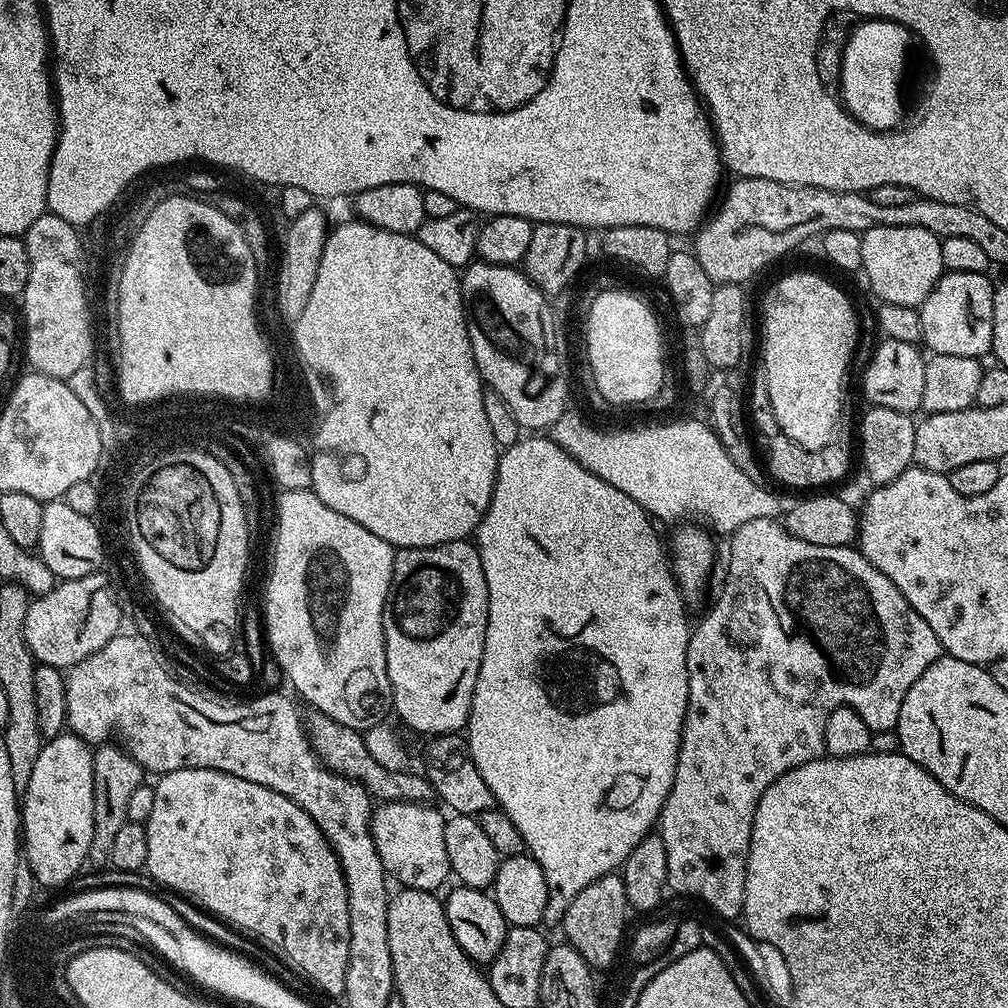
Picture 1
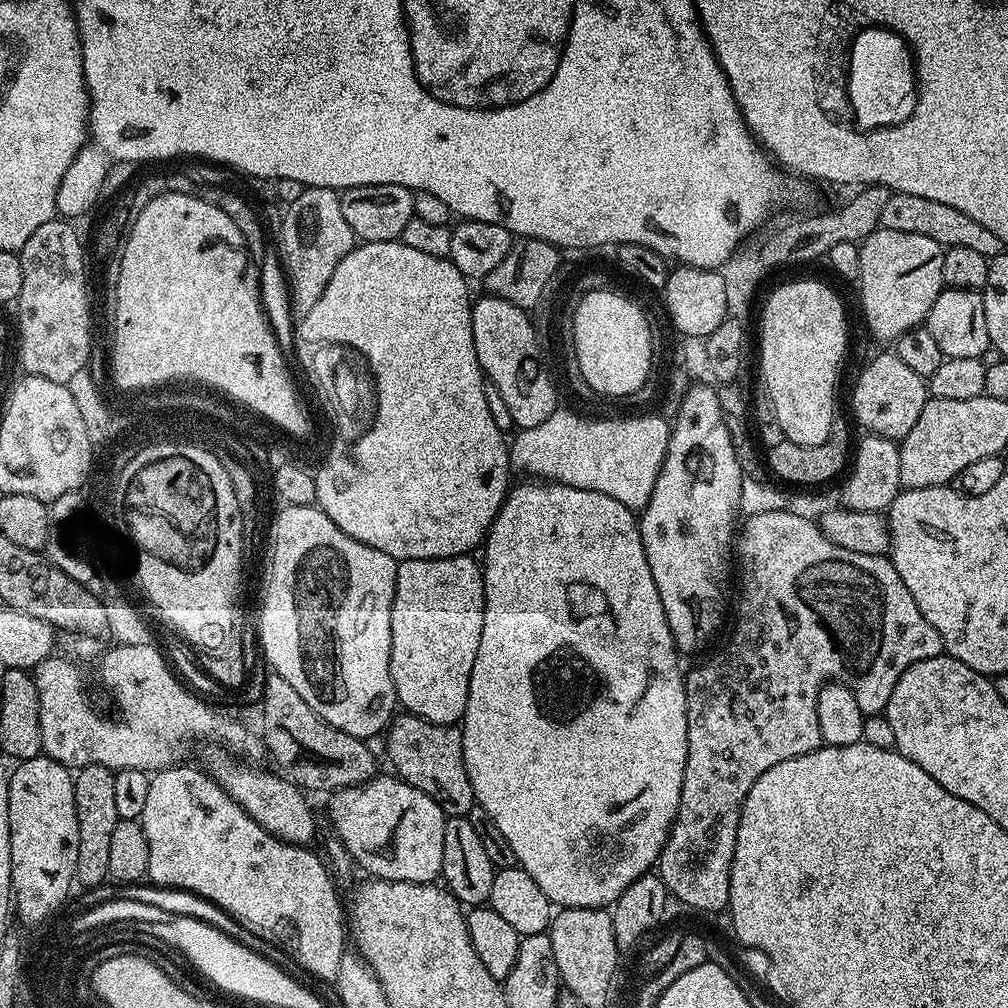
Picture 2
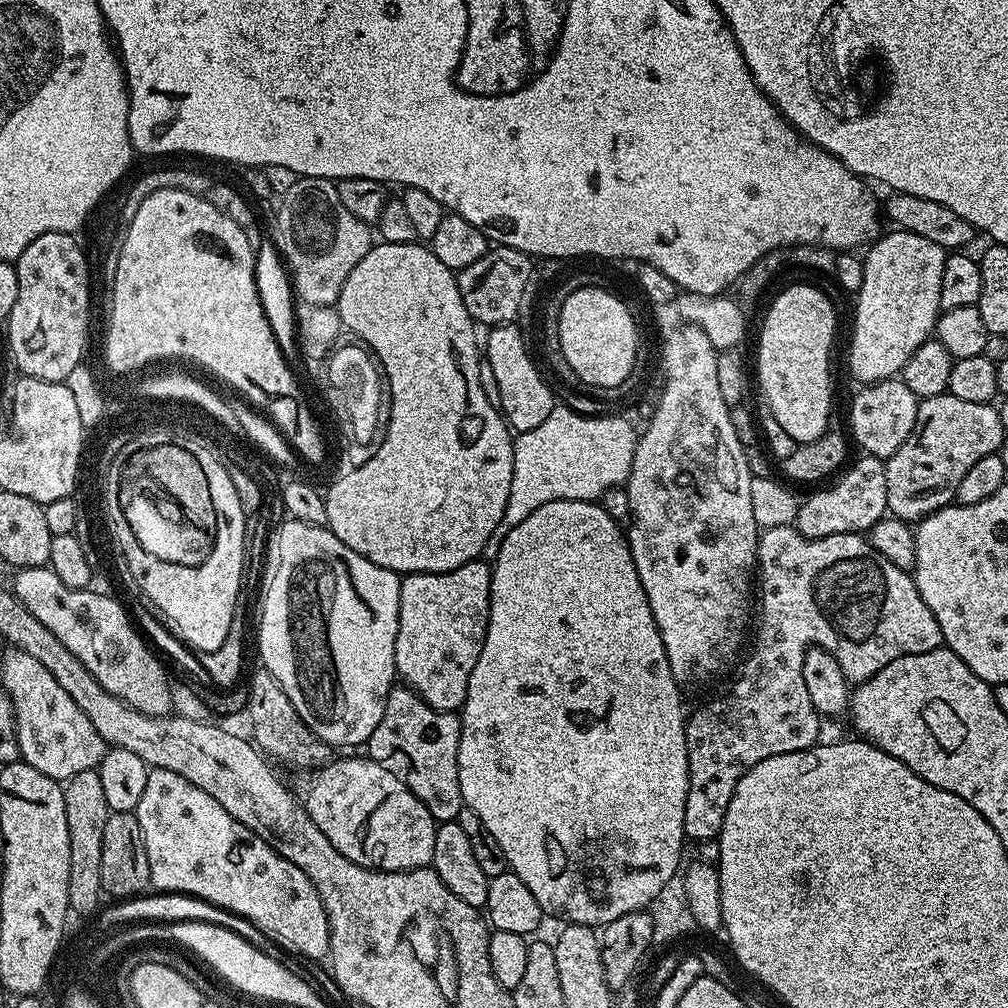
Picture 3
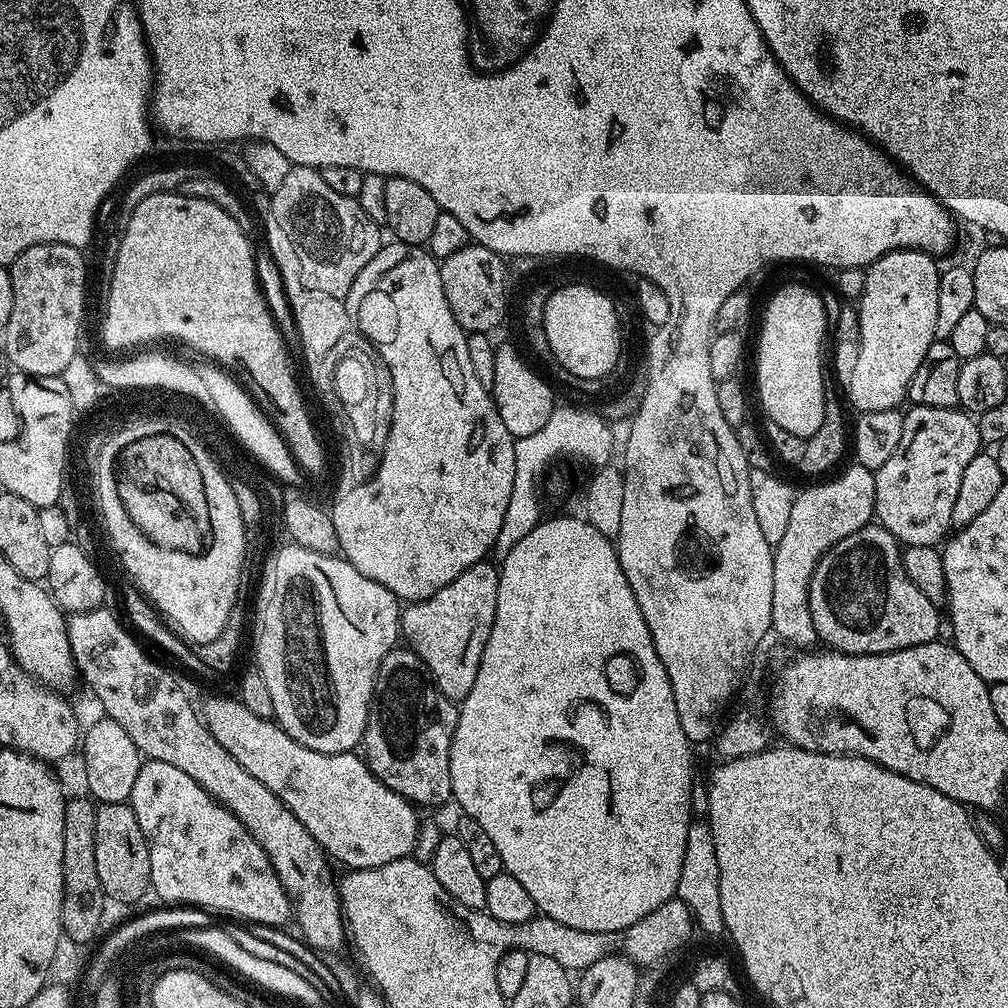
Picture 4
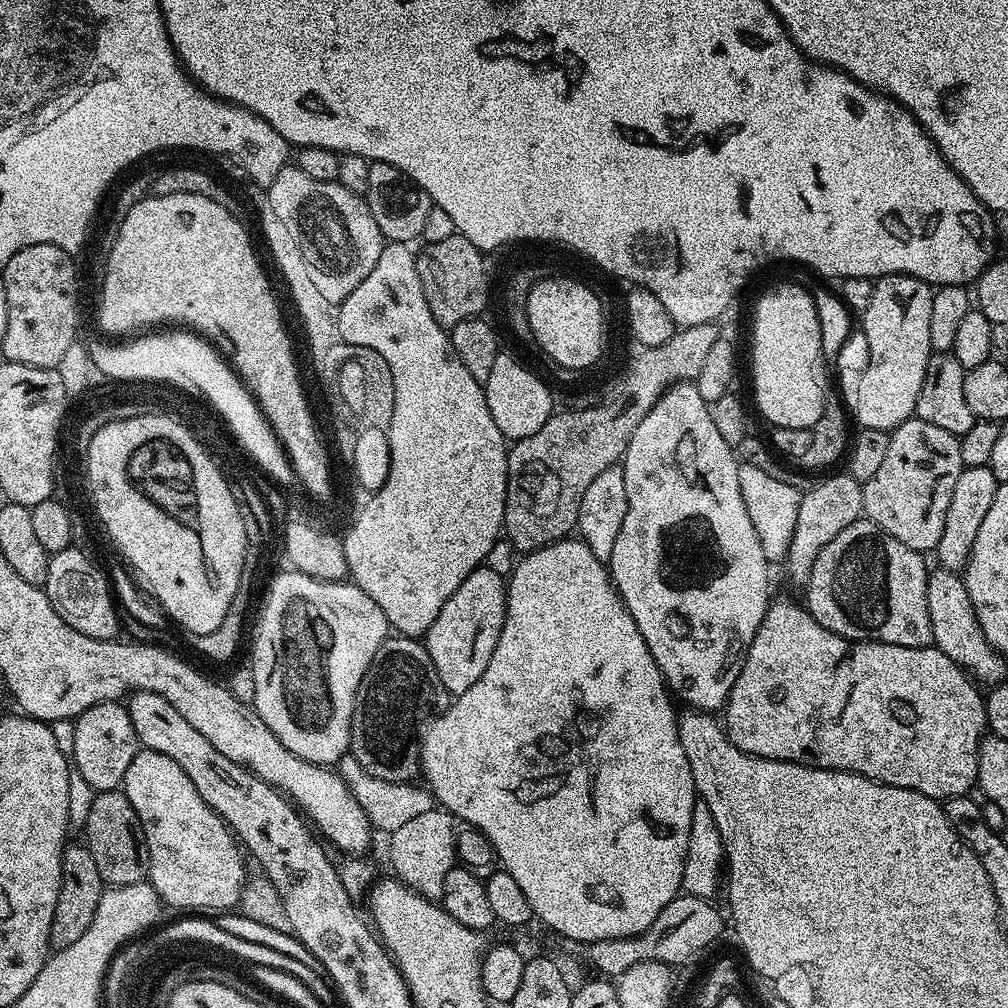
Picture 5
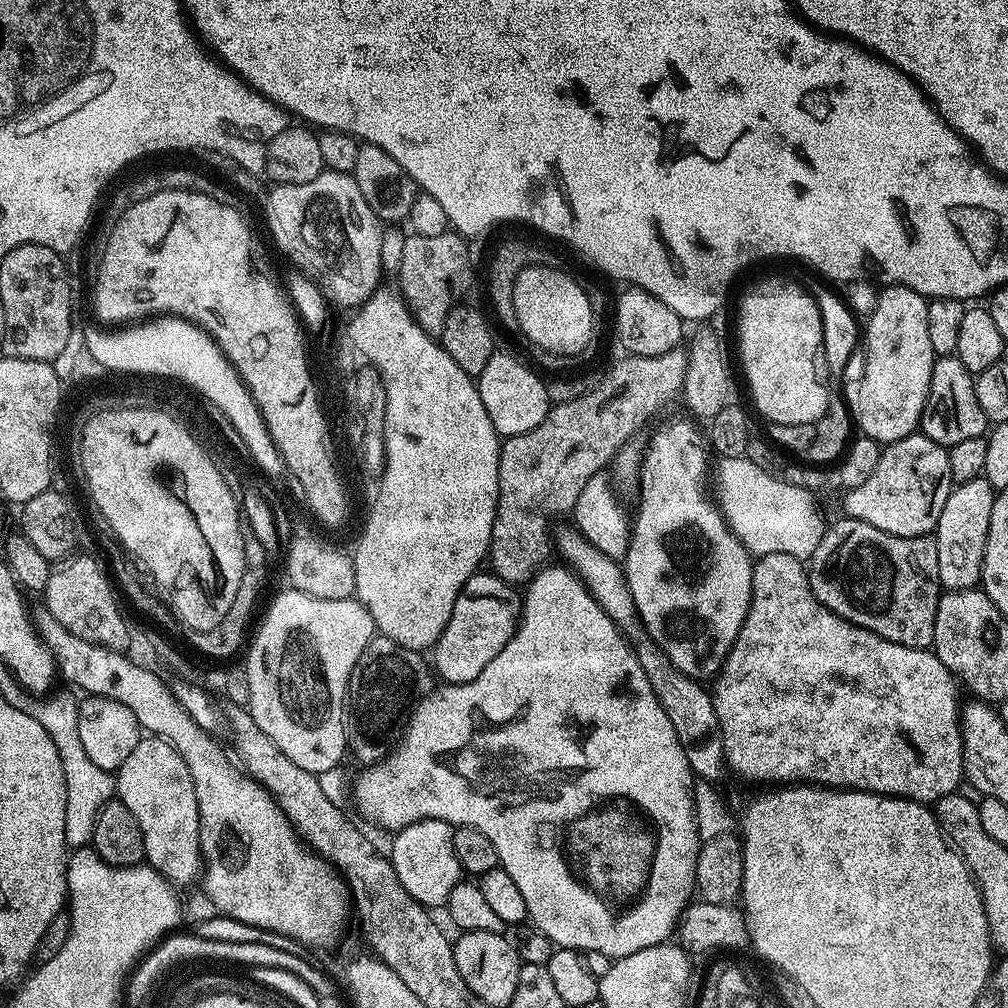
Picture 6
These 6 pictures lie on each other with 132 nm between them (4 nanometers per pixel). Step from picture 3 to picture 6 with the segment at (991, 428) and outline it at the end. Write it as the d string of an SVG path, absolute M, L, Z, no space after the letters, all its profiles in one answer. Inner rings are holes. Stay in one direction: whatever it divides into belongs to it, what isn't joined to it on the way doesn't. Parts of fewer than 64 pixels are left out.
M913 434L887 445L880 453L874 474L870 474L870 478L866 478L862 486L854 486L843 493L843 515L849 520L866 522L886 534L902 538L926 536L935 533L938 518L942 518L942 506L946 506L946 498L953 487L948 449L922 434Z

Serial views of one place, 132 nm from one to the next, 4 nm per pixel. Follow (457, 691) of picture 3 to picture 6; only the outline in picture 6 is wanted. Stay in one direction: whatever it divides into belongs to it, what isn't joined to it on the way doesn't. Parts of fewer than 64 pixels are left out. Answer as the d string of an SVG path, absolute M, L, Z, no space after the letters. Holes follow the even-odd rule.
M491 571L477 572L458 594L454 614L450 614L450 622L446 622L446 630L435 646L435 675L446 684L474 682L474 678L478 678L478 674L490 666L502 646L510 642L516 627L520 625L521 615L522 596L513 585L499 580Z

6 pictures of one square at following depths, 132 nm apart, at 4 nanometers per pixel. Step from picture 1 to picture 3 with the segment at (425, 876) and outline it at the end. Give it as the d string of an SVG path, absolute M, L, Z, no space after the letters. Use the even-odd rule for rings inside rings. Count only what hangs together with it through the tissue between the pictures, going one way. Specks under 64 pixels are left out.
M348 754L345 760L332 758L318 768L300 770L295 773L296 781L290 787L300 800L300 805L314 818L314 826L330 838L334 850L350 862L363 868L371 868L378 872L409 872L415 868L427 868L434 858L434 834L438 821L426 810L423 802L398 782L390 770L378 766L378 762L363 755Z

